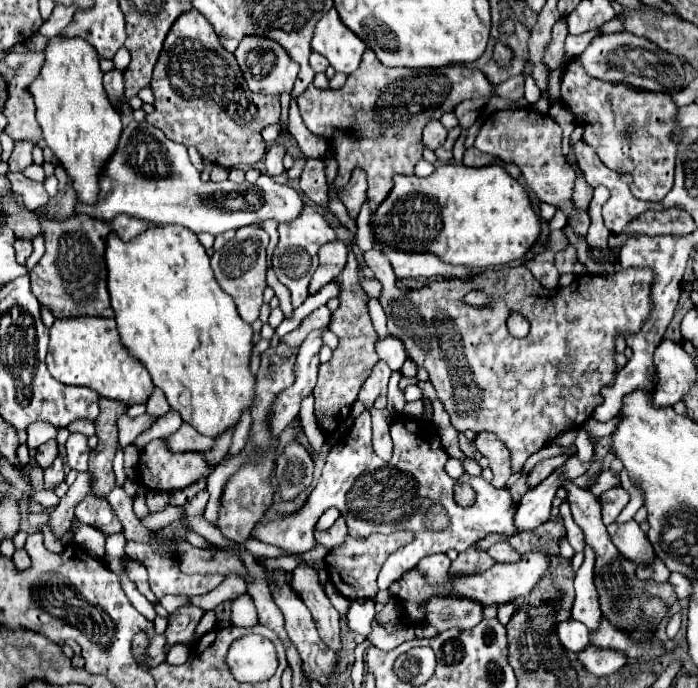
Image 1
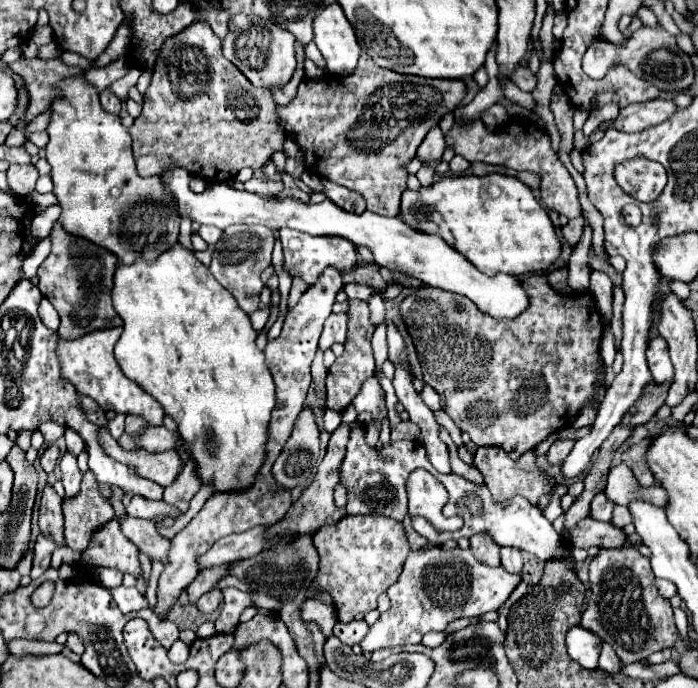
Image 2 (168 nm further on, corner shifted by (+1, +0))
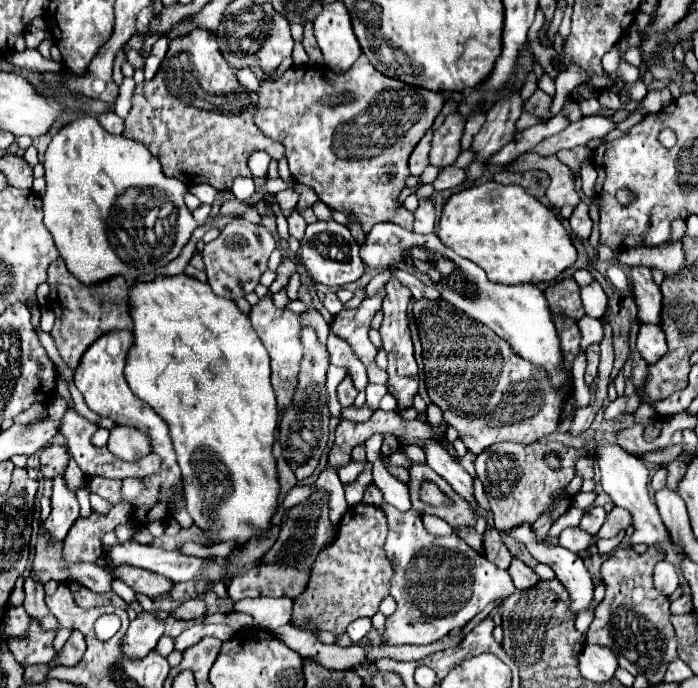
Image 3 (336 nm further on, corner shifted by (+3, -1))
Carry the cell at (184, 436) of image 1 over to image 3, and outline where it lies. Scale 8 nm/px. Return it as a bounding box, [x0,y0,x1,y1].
[107,426,151,460]

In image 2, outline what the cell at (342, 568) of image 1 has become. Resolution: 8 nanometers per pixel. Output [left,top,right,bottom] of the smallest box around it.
[307,515,409,623]

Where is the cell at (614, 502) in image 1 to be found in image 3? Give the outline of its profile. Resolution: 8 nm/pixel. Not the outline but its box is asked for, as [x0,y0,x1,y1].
[581,506,605,534]

